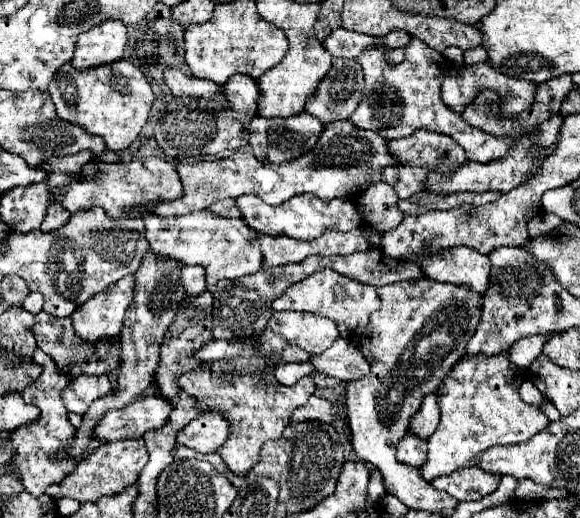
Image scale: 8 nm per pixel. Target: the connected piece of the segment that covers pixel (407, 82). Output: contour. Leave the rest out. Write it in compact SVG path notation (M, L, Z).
M413 36L413 40L409 40L407 46L403 48L405 50L403 62L391 64L383 56L383 48L387 46L365 48L357 58L365 74L365 88L363 88L361 104L349 118L357 128L381 132L381 136L387 136L387 140L407 138L419 128L449 134L463 146L467 158L479 164L489 164L493 160L505 158L507 152L521 140L521 136L497 138L487 132L481 132L479 128L473 128L471 124L467 124L459 114L453 112L453 108L449 108L441 100L441 84L443 84L441 66L447 64L441 52L437 52L435 48L427 46L423 40Z

